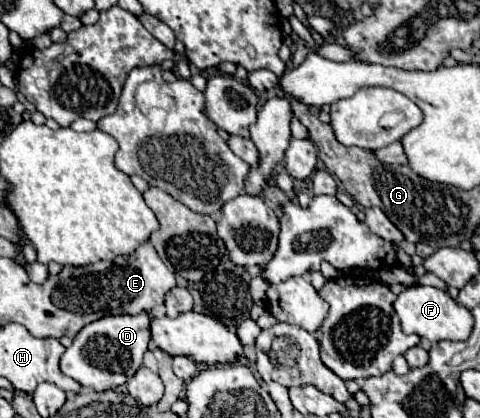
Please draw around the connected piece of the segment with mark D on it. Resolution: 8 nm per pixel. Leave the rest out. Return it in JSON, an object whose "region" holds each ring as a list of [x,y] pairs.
{"region":[[[142,312],[138,316],[106,316],[86,324],[60,358],[60,370],[80,386],[96,392],[126,384],[142,366],[142,356],[150,342],[150,320],[150,314]]]}

